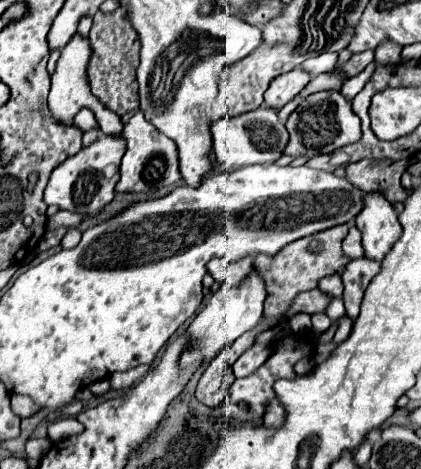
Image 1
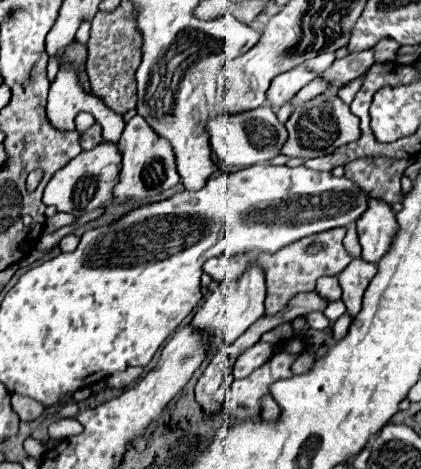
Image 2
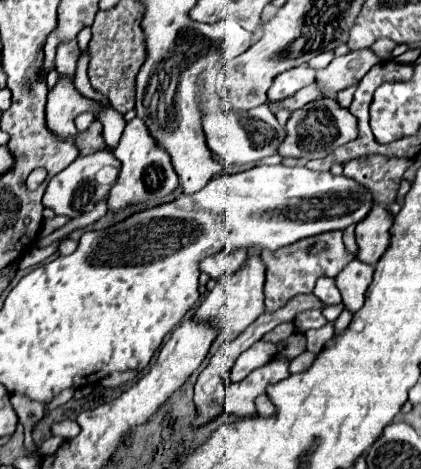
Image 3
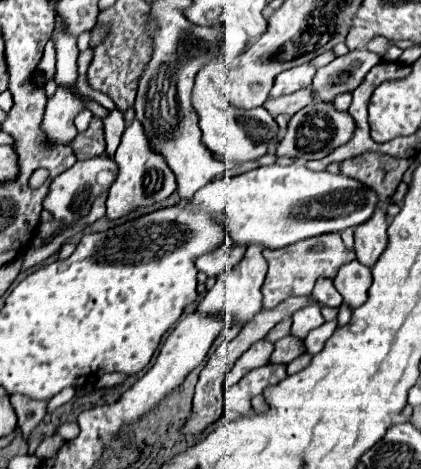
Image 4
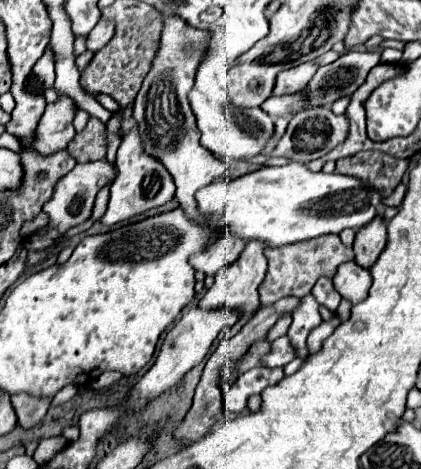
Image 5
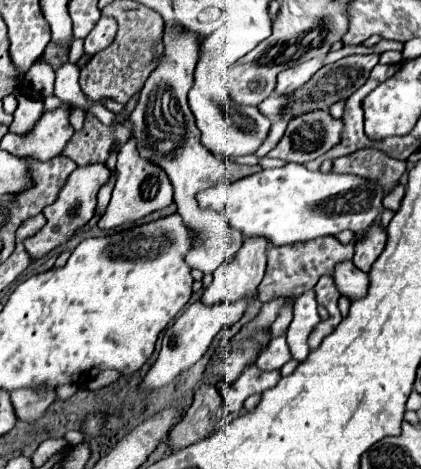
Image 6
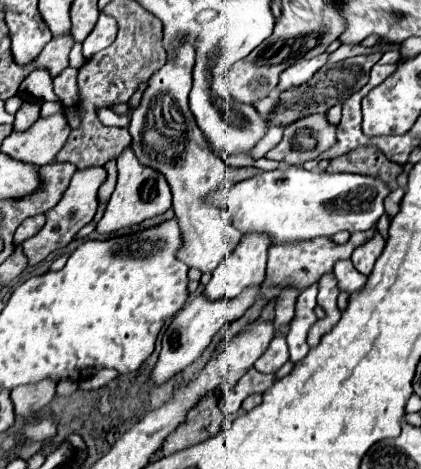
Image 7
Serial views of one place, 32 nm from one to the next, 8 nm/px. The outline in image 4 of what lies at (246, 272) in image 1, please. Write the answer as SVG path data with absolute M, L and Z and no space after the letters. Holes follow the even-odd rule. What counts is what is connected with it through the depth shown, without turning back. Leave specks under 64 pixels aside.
M224 244L224 248L218 248L208 256L200 256L200 260L196 260L196 268L206 276L218 278L224 270L238 266L240 260L244 258L244 252L246 248L240 244L236 244L236 248L232 248L232 244Z

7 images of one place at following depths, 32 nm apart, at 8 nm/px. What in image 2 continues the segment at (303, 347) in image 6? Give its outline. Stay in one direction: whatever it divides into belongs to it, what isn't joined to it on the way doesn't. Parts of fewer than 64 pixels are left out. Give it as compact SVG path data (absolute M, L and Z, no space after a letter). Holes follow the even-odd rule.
M310 312L310 314L306 314L306 320L308 320L310 328L318 328L318 330L328 328L328 324L330 324L330 320L322 312L314 312L314 314Z

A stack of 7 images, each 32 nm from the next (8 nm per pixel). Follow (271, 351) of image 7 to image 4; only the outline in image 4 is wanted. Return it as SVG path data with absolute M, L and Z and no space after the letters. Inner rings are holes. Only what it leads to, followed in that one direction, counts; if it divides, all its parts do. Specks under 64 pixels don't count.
M286 336L282 340L278 340L274 344L274 352L270 356L270 362L278 362L278 364L288 364L292 362L294 358L298 358L302 352L304 352L304 340L302 338L296 338L296 336Z

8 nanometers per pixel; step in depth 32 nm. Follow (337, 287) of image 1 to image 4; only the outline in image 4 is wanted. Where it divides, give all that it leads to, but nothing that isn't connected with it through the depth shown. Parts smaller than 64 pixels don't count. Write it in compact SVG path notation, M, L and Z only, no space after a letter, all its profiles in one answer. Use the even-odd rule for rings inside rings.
M320 278L312 290L312 296L322 304L322 306L340 306L342 296L334 288L334 280L330 278Z

